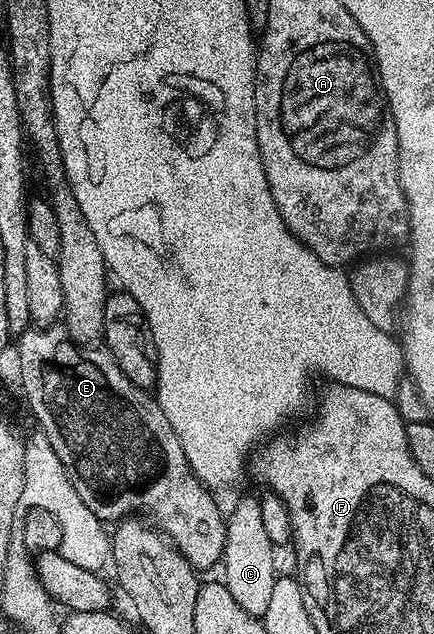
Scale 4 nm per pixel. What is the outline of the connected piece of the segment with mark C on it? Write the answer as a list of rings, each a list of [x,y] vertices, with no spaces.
[[[241,499],[233,507],[233,512],[228,512],[225,524],[225,576],[223,582],[225,588],[247,609],[247,613],[264,617],[267,613],[267,604],[271,602],[271,592],[275,590],[275,581],[279,578],[277,571],[277,559],[273,556],[273,539],[269,536],[269,527],[265,524],[265,515],[261,512],[261,503],[257,499]]]

